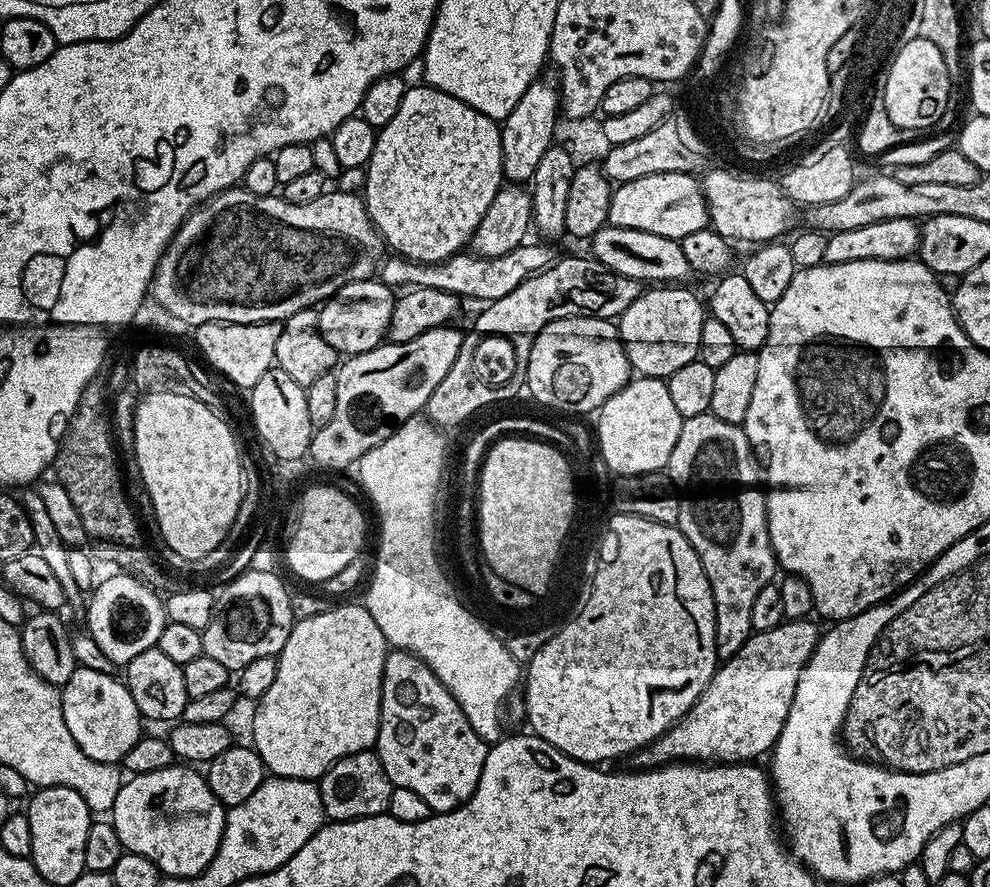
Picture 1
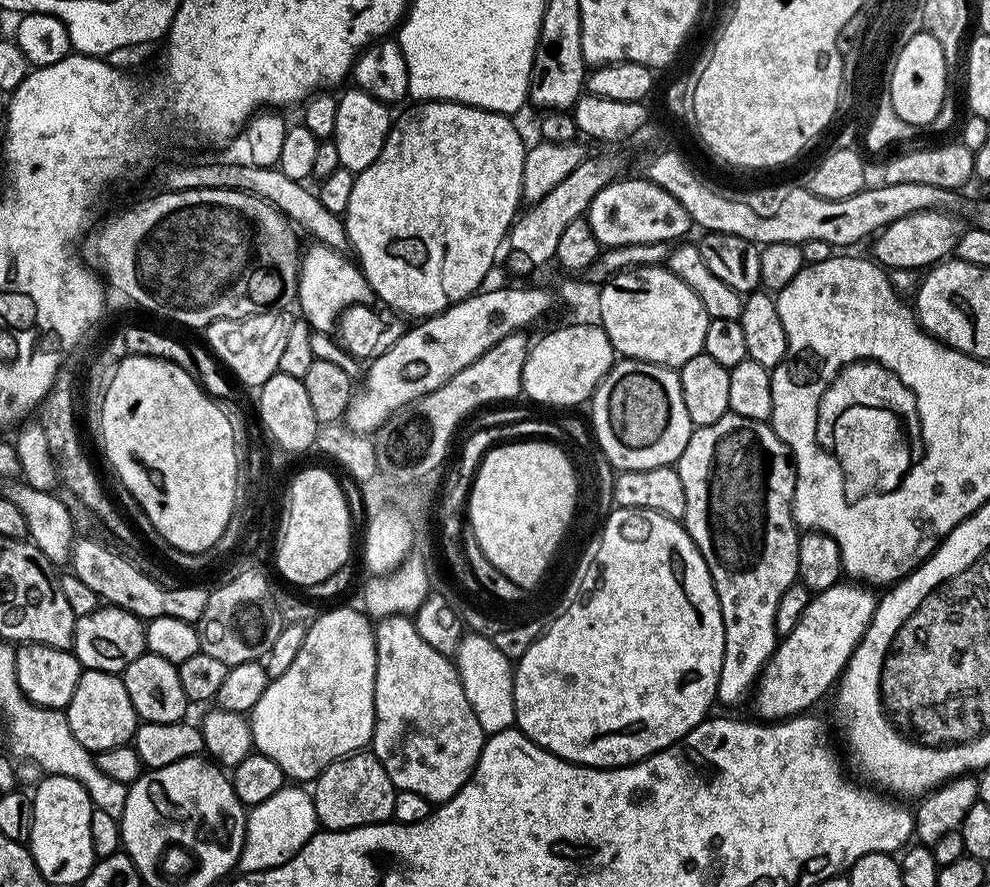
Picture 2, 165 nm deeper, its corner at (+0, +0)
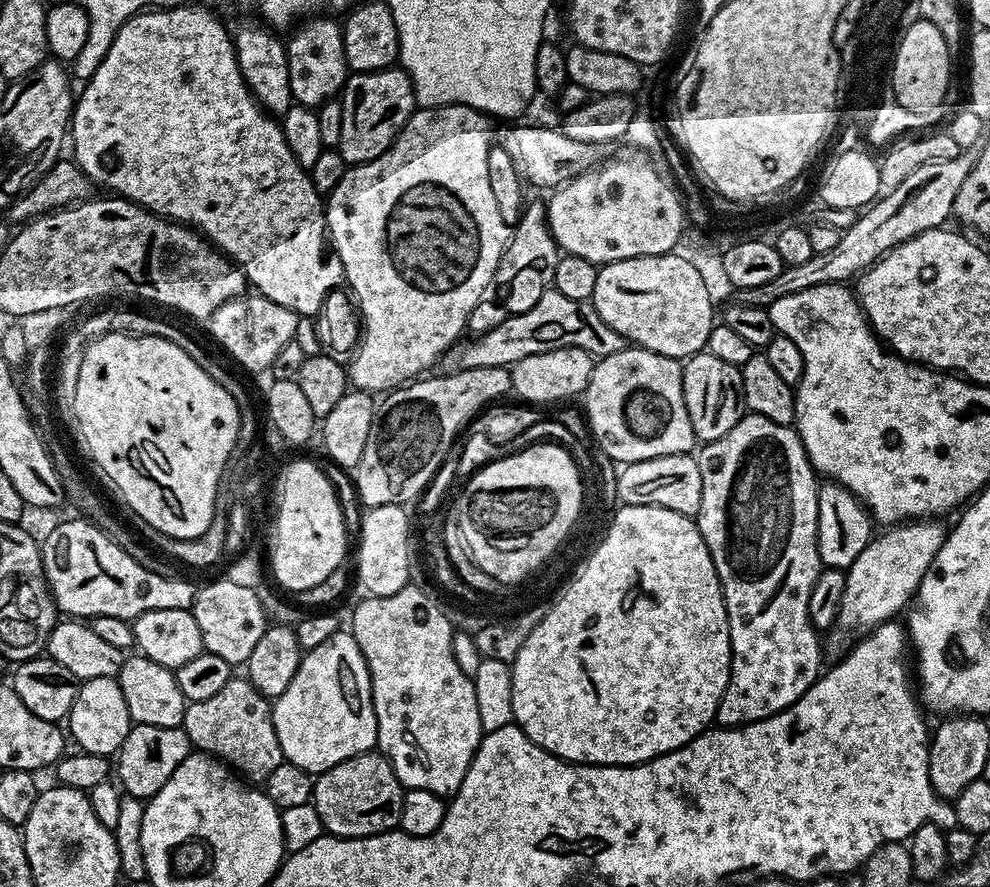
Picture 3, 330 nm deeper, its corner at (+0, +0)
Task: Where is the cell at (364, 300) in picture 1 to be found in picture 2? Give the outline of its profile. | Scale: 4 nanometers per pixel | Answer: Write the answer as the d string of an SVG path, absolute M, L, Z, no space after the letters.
M312 242L308 249L303 249L298 260L298 279L296 295L298 308L301 308L303 319L313 332L335 333L345 312L356 304L365 306L373 303L372 287L364 273L348 256L328 248L322 243Z

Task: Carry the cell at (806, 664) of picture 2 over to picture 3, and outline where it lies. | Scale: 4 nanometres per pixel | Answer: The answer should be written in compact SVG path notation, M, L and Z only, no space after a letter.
M921 518L911 522L905 522L889 527L881 534L873 535L871 542L854 558L851 568L846 572L846 586L840 603L839 627L853 628L856 634L864 634L879 624L886 624L897 619L896 616L905 611L913 603L918 586L930 566L930 562L938 554L938 550L944 544L946 528L940 525L936 518Z

